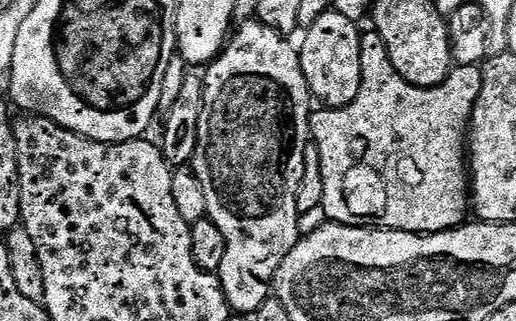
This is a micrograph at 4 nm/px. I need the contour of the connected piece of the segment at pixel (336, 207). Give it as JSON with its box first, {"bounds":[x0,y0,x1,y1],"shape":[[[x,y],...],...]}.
{"bounds":[311,31,483,233],"shape":[[[374,31],[364,32],[362,34],[363,42],[361,43],[361,91],[357,95],[357,99],[353,99],[353,103],[342,105],[339,109],[330,107],[319,107],[311,114],[311,141],[319,149],[319,158],[321,159],[321,179],[323,180],[323,195],[321,198],[321,209],[323,205],[323,213],[328,222],[337,225],[358,225],[360,227],[370,227],[373,229],[400,229],[406,233],[443,233],[446,229],[458,229],[460,225],[464,224],[469,217],[469,126],[471,124],[471,116],[475,110],[477,99],[481,95],[483,87],[483,71],[478,64],[476,65],[459,65],[452,68],[448,77],[439,86],[433,86],[426,89],[425,87],[414,86],[413,83],[407,82],[394,69],[393,63],[390,62],[389,51],[386,50],[386,45],[379,37],[378,33]]]}

